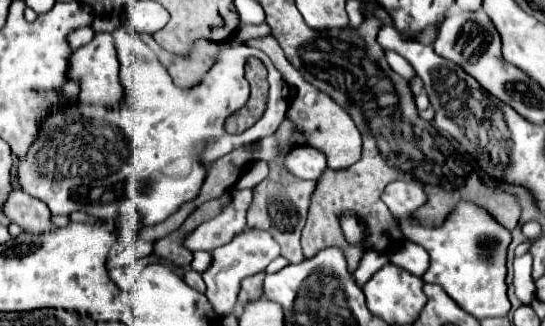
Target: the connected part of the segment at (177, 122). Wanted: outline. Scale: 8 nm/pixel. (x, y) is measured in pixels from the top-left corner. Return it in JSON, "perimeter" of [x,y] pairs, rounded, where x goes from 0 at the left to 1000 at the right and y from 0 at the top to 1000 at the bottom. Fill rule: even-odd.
{"perimeter":[[[224,58],[220,83],[206,101],[206,113],[220,181],[220,255],[228,267],[224,316],[217,328],[194,328],[194,322],[154,316],[143,304],[99,328],[73,371],[73,396],[48,475],[33,482],[29,555],[44,592],[81,617],[92,635],[95,660],[128,660],[136,647],[154,647],[161,660],[209,678],[217,690],[231,666],[253,653],[261,696],[272,696],[294,684],[297,672],[308,672],[330,629],[345,623],[356,598],[367,592],[385,500],[400,494],[404,482],[429,463],[433,451],[451,451],[459,439],[481,433],[484,420],[495,420],[525,347],[528,267],[488,163],[481,163],[477,150],[462,150],[455,138],[429,138],[426,120],[396,132],[400,169],[393,199],[374,224],[371,248],[363,248],[349,273],[338,273],[319,261],[305,206],[290,187],[283,156],[257,120],[257,107],[231,58]],[[459,169],[473,175],[492,212],[495,273],[492,273],[488,340],[448,408],[418,414],[407,396],[411,365],[451,316],[448,193]]]}

